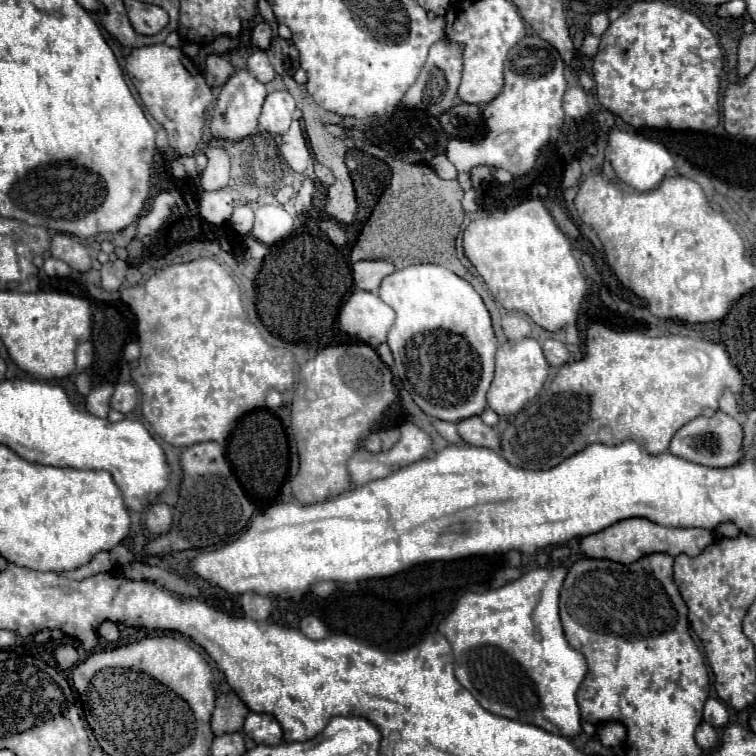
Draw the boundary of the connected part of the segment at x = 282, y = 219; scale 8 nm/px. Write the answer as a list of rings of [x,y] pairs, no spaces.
[[[266,204],[256,210],[252,236],[264,244],[274,244],[276,240],[288,236],[292,232],[292,214],[284,210],[280,204]]]

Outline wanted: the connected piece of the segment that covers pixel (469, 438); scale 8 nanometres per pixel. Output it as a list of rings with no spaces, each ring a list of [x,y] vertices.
[[[478,416],[466,418],[464,422],[456,422],[456,430],[466,444],[484,446],[490,450],[500,450],[498,434],[490,426],[486,426]]]

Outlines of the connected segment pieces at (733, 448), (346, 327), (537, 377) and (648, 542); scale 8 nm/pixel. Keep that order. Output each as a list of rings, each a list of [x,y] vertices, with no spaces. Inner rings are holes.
[[[718,410],[712,418],[698,416],[698,418],[690,420],[688,424],[684,424],[674,434],[674,438],[670,442],[670,452],[684,458],[684,460],[690,460],[690,462],[698,462],[698,464],[714,466],[714,468],[724,468],[724,466],[736,464],[742,458],[740,446],[742,446],[740,422]]]
[[[356,290],[342,306],[338,322],[342,332],[352,340],[368,342],[368,346],[376,348],[386,342],[386,334],[394,322],[394,310],[378,294]]]
[[[522,338],[518,342],[504,342],[496,352],[496,376],[488,390],[488,408],[492,408],[498,416],[520,412],[526,402],[530,402],[542,390],[546,376],[548,376],[548,362],[536,340]]]
[[[628,518],[624,522],[616,522],[616,524],[608,526],[602,532],[590,534],[588,538],[584,538],[580,542],[580,546],[582,546],[584,554],[590,558],[606,558],[606,560],[614,560],[620,564],[632,564],[638,558],[654,554],[654,552],[668,552],[670,556],[678,556],[684,552],[688,556],[696,556],[696,554],[700,554],[700,550],[704,550],[704,546],[710,546],[714,542],[714,538],[716,538],[716,534],[712,530],[664,528],[646,518]]]

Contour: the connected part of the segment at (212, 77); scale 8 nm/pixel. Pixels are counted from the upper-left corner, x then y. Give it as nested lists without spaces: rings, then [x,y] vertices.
[[[208,56],[204,78],[206,78],[208,86],[212,86],[212,88],[224,86],[224,82],[232,74],[232,70],[234,70],[234,66],[230,62],[226,62],[222,56]]]

